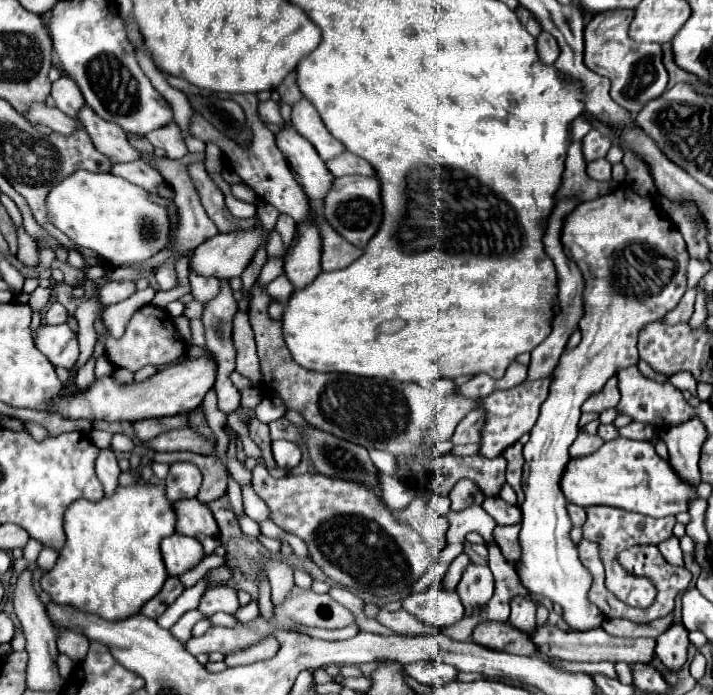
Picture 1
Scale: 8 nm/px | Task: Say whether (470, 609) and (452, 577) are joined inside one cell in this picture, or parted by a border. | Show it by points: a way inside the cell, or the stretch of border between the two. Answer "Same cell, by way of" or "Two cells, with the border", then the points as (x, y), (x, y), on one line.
Two cells, with the border (456, 590), (463, 576), (465, 568), (467, 568), (467, 566), (470, 563), (472, 563)

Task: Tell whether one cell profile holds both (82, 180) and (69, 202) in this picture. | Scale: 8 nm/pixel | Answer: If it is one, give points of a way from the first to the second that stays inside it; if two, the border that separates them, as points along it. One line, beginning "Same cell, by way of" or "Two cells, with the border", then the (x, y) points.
Same cell, by way of (76, 190)

